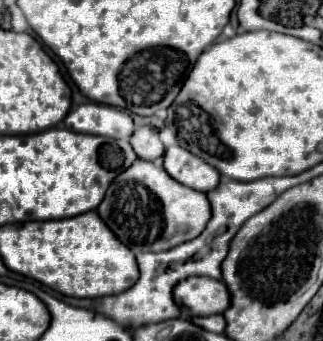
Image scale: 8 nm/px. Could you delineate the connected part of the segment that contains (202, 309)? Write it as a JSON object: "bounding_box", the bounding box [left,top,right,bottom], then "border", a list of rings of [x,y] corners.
{"bounding_box":[174,277,230,317],"border":[[[190,277],[174,289],[174,301],[184,315],[208,317],[224,313],[230,307],[230,291],[222,281]]]}

